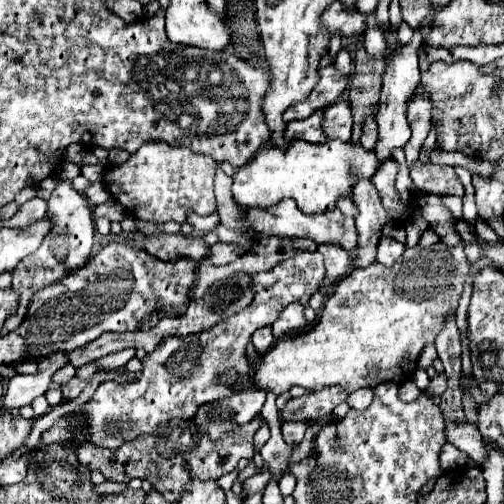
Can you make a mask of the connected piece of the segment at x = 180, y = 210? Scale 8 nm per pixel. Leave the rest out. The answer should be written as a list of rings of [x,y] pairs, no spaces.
[[[147,141],[147,143],[145,143],[137,153],[133,153],[125,163],[109,167],[109,169],[105,171],[103,183],[109,183],[109,185],[107,185],[107,191],[109,191],[109,193],[111,193],[111,195],[113,195],[125,209],[133,209],[133,215],[135,215],[135,217],[141,217],[141,219],[151,221],[151,223],[165,223],[165,221],[177,221],[175,215],[179,215],[179,219],[181,219],[181,215],[183,215],[183,219],[185,219],[185,213],[187,213],[189,209],[197,211],[199,215],[209,215],[209,213],[213,213],[213,211],[217,209],[217,207],[215,207],[215,195],[213,195],[213,179],[215,179],[215,171],[217,171],[217,161],[213,161],[213,159],[207,157],[207,155],[195,153],[195,151],[191,151],[189,147],[171,147],[171,145],[163,143],[163,141]]]

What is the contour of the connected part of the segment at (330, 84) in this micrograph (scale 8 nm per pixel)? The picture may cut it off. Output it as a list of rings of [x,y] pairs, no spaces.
[[[329,65],[321,71],[321,81],[317,83],[317,87],[313,89],[313,93],[309,95],[309,99],[301,105],[291,107],[285,113],[285,121],[293,121],[293,119],[305,119],[311,113],[325,109],[327,105],[331,105],[345,89],[347,89],[347,81],[349,77],[343,75],[337,67]]]

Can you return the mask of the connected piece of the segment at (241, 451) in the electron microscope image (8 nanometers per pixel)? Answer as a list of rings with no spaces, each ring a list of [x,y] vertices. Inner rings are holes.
[[[257,415],[253,421],[245,425],[231,425],[223,439],[211,441],[205,435],[205,431],[199,431],[199,427],[193,421],[173,419],[159,425],[149,435],[141,435],[121,445],[119,449],[105,449],[87,443],[75,447],[75,455],[81,465],[85,465],[91,471],[101,471],[109,481],[149,481],[169,503],[173,503],[181,497],[185,483],[189,483],[191,479],[219,479],[221,475],[235,471],[241,459],[251,459],[253,435],[263,423],[267,421],[261,415]]]

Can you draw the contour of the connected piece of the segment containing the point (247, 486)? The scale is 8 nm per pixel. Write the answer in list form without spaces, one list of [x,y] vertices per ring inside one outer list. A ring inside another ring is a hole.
[[[267,468],[261,474],[257,474],[247,479],[243,484],[242,492],[248,496],[262,491],[269,482],[270,478],[271,473]]]

